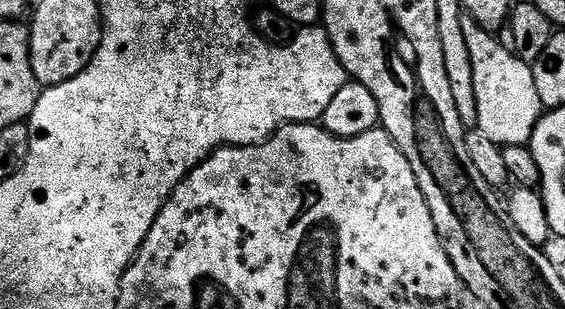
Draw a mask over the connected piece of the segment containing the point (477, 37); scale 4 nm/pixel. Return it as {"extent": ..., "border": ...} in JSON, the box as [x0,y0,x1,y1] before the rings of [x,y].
{"extent":[461,16,545,148],"border":[[[470,16],[464,17],[461,30],[465,32],[465,48],[469,52],[473,68],[477,128],[501,148],[528,145],[533,136],[533,128],[545,113],[541,96],[537,96],[537,84],[531,71],[532,63],[519,58],[515,52],[502,48],[496,35],[483,29]]]}

